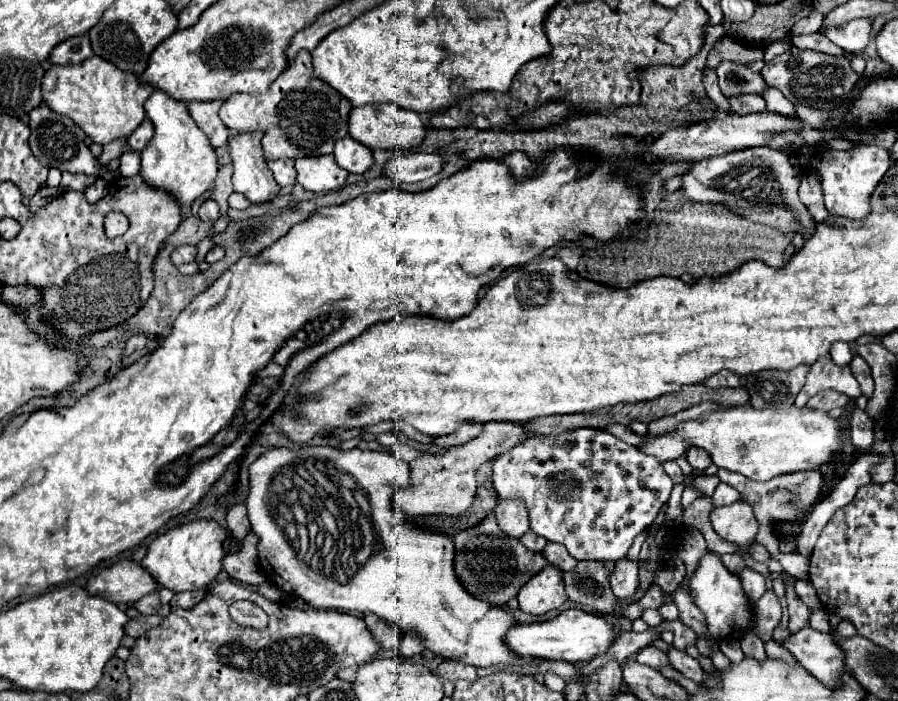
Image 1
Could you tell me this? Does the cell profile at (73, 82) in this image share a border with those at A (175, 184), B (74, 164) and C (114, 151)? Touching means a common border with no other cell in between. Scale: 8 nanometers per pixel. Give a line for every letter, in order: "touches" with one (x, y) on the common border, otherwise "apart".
A: touches (145, 101)
B: touches (67, 116)
C: touches (114, 139)

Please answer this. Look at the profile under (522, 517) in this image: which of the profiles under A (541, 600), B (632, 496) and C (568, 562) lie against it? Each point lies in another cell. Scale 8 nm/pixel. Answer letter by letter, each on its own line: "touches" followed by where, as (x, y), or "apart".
A: apart
B: touches (524, 503)
C: apart

